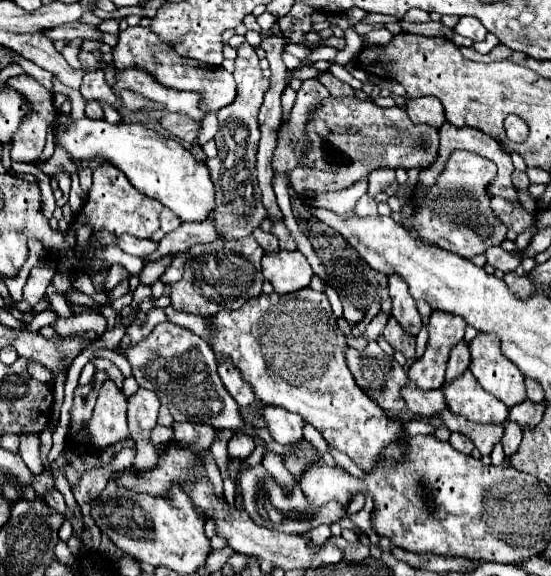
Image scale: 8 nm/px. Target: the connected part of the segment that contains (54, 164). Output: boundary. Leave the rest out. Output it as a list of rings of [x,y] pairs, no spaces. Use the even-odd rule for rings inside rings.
[[[60,145],[56,146],[56,153],[52,155],[52,159],[48,163],[40,165],[40,171],[44,175],[48,175],[48,177],[52,177],[52,173],[56,173],[58,169],[66,169],[70,175],[74,171],[78,171],[78,167],[72,163],[72,159],[68,157],[68,153],[64,153],[64,149]]]

